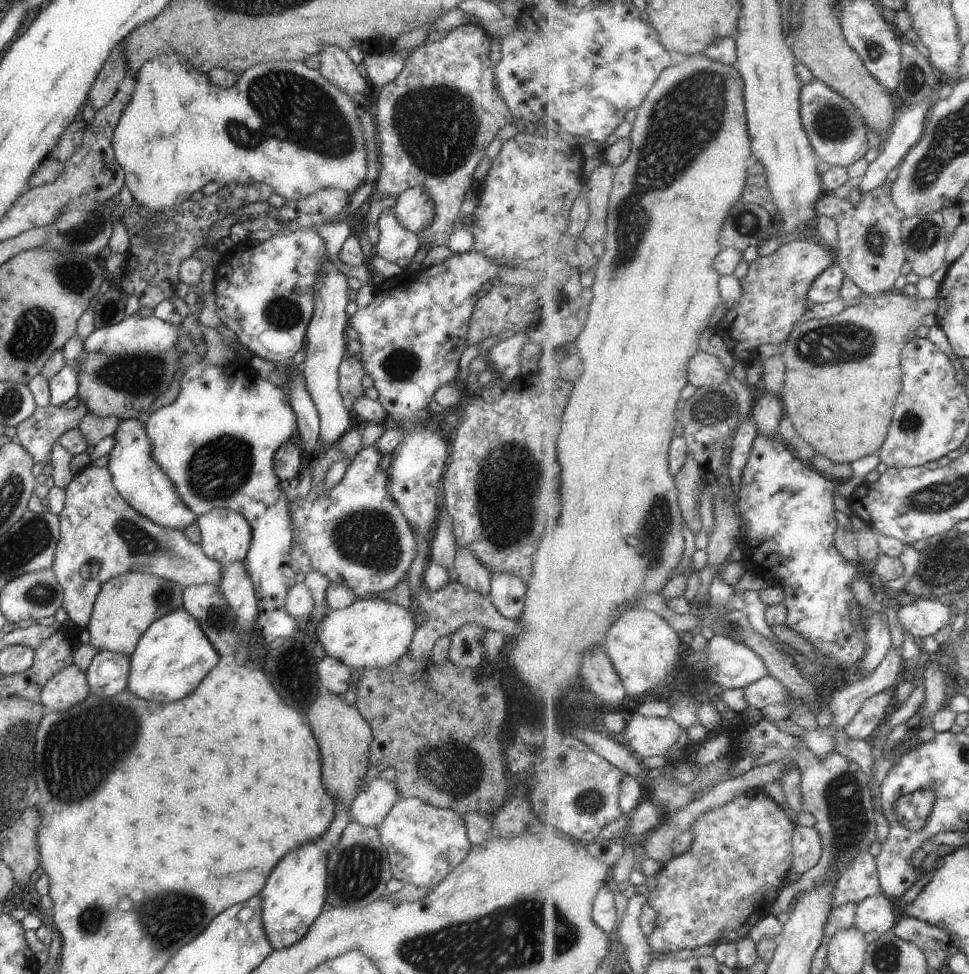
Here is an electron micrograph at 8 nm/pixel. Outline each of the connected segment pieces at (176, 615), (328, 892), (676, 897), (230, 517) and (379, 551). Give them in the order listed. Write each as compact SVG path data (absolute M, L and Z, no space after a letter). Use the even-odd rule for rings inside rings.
M182 607L175 608L175 611L157 618L139 636L130 656L125 689L135 698L167 704L193 692L218 660L219 656L201 632L195 618L189 616Z
M350 820L347 826L343 828L337 845L326 854L325 862L325 903L332 908L347 908L347 910L365 908L382 896L385 885L391 879L387 854L381 845L378 828L375 826L361 826L361 824Z
M751 788L743 796L727 802L711 812L705 812L693 826L694 843L684 854L667 862L657 875L657 885L647 895L649 906L657 910L657 926L649 935L649 942L657 955L667 952L692 949L711 944L728 943L732 939L743 939L750 934L777 903L786 884L787 874L793 864L794 824L785 810L771 800L761 788Z
M213 509L196 518L203 554L218 564L243 561L251 542L251 528L231 509Z
M373 444L355 454L341 480L329 490L325 490L322 482L318 482L307 490L305 496L299 496L290 488L285 490L283 496L287 501L288 516L292 524L292 542L301 546L303 554L309 558L311 570L321 572L327 578L328 584L347 586L357 599L392 590L407 574L411 558L415 556L411 524L407 523L401 508L387 492L387 472L379 468L381 458L382 455Z

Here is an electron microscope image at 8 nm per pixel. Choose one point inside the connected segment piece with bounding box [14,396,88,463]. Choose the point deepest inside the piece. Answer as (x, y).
(39, 432)

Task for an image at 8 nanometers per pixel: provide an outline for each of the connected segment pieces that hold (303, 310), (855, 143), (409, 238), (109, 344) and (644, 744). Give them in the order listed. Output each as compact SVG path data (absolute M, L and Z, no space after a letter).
M280 221L279 230L258 242L244 239L223 254L214 267L215 314L219 322L234 332L237 341L258 358L283 364L305 343L306 329L315 310L315 280L319 266L328 259L323 239L305 221Z
M814 78L803 85L801 101L803 126L820 161L831 166L848 168L863 159L869 150L867 133L870 129L857 106L851 104L851 100L847 100L842 93L835 92L825 82Z
M393 207L385 208L379 214L376 224L379 240L373 246L373 253L405 270L422 244L420 237L399 226Z
M132 314L126 316L118 324L97 328L83 340L82 350L87 353L99 352L115 355L126 355L129 353L161 353L171 351L175 348L175 340L187 333L181 330L180 326L168 324L152 316L139 316Z
M630 714L623 740L638 757L666 756L681 736L681 728L672 717L652 718Z

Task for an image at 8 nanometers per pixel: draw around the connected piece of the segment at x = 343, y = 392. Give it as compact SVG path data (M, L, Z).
M346 353L338 367L338 392L341 396L343 406L351 411L355 398L364 394L361 386L364 366L358 356Z

